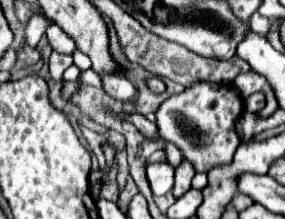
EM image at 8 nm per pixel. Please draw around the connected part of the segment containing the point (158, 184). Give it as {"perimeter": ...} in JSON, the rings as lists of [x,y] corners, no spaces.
{"perimeter":[[[167,162],[159,164],[149,164],[147,166],[147,178],[151,184],[151,190],[155,196],[163,196],[173,188],[173,178],[175,178],[175,168],[169,166]]]}

